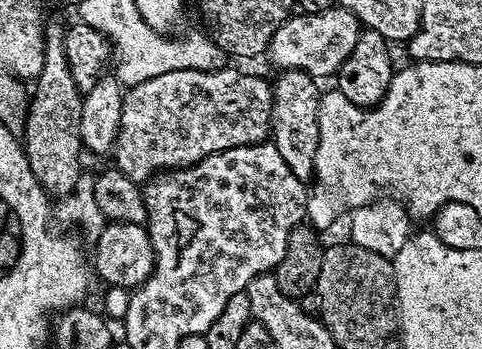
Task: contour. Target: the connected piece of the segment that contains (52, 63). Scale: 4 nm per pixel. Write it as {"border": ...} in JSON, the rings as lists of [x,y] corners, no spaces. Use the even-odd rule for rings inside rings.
{"border":[[[47,26],[45,33],[44,69],[40,69],[38,78],[33,80],[32,94],[28,99],[24,150],[32,173],[46,192],[51,196],[65,197],[74,189],[77,179],[84,173],[84,148],[80,137],[84,95],[76,89],[76,81],[72,81],[72,69],[68,69],[63,28]]]}

